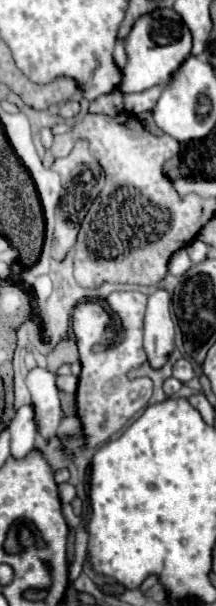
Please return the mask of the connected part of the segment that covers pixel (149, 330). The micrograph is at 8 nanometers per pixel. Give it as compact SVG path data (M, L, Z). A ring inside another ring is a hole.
M157 290L149 296L143 320L143 346L151 368L163 368L175 348L176 323L172 314L172 294Z

